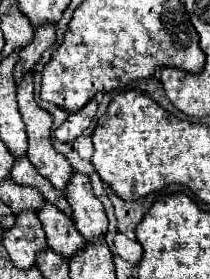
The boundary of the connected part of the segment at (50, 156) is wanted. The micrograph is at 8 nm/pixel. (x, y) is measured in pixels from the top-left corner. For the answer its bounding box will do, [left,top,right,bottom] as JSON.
[16,72,72,192]

